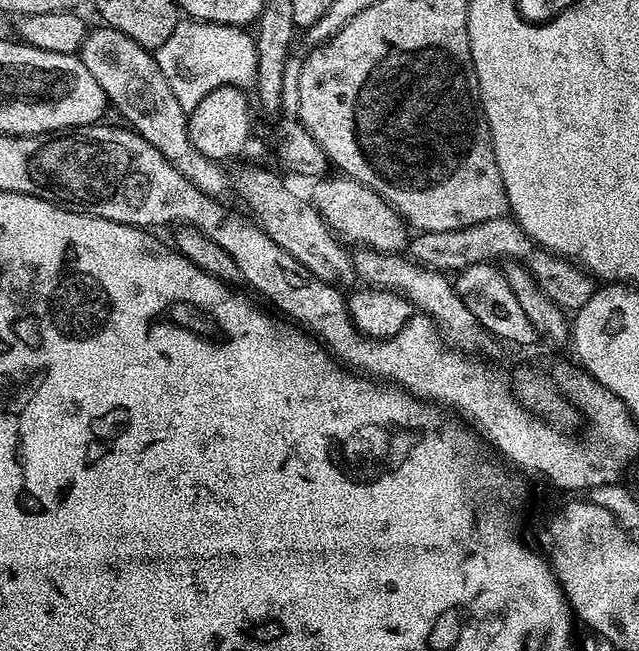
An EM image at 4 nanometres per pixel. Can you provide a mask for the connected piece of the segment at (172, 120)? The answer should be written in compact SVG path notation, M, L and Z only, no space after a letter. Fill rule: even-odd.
M107 26L99 27L93 27L85 36L78 55L86 70L98 78L98 86L102 86L108 96L109 105L128 119L125 120L127 127L146 138L146 142L157 148L185 178L194 182L198 190L207 196L223 197L223 192L230 188L229 173L223 172L217 161L205 158L194 142L190 142L188 113L178 106L178 98L174 98L174 90L170 90L170 82L166 82L166 74L162 74L155 55L126 38L126 34Z

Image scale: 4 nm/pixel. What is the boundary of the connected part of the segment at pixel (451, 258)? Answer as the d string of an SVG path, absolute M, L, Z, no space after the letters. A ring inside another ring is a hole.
M511 215L490 218L469 228L453 232L422 232L409 239L407 255L422 268L431 268L441 274L458 274L472 264L500 262L505 258L527 258L534 251L532 240Z

